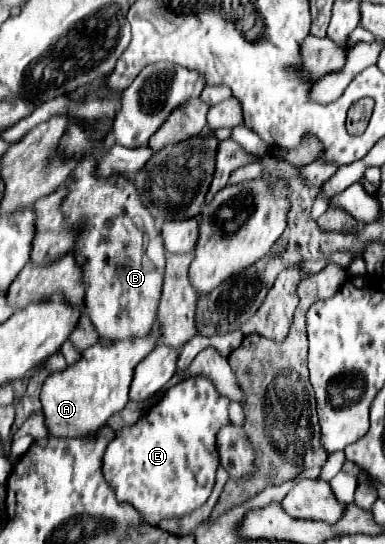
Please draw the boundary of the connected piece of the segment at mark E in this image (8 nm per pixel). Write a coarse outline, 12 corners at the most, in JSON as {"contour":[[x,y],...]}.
{"contour":[[189,376],[103,456],[145,524],[215,484],[229,400]]}

